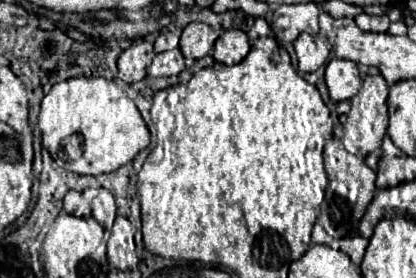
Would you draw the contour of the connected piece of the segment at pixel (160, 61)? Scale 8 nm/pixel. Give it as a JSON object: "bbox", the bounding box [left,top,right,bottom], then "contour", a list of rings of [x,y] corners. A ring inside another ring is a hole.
{"bbox":[148,50,184,76],"contour":[[[168,50],[156,54],[152,64],[148,66],[148,76],[174,76],[184,70],[184,58],[180,50]]]}

